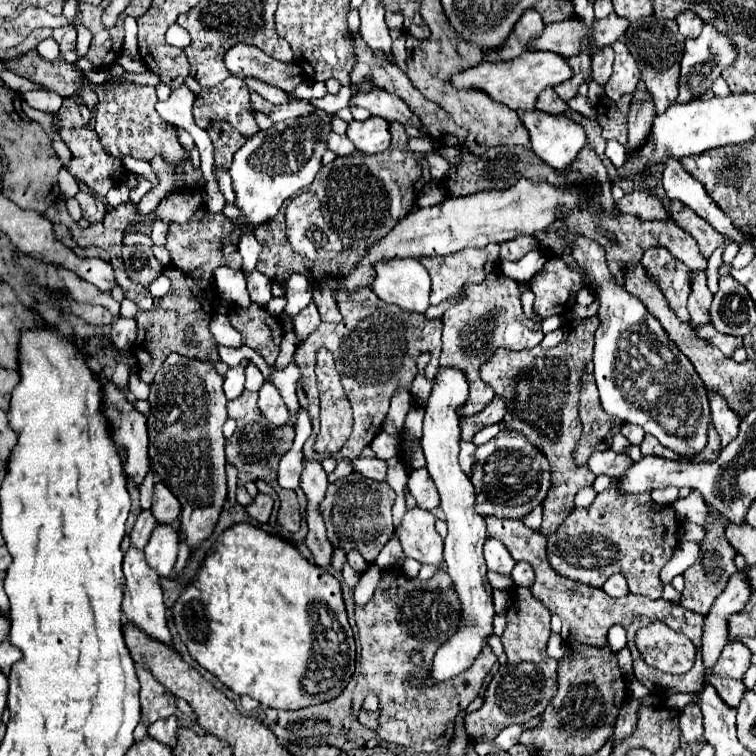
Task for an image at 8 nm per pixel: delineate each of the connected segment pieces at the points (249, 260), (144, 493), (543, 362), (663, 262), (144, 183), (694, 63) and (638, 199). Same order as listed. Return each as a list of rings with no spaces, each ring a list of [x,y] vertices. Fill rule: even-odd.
[[[244,235],[244,239],[240,239],[240,247],[238,247],[238,253],[242,255],[244,263],[242,263],[242,273],[248,275],[254,267],[256,267],[256,261],[258,261],[258,255],[260,255],[262,247],[260,243],[256,241],[254,235]]]
[[[151,467],[144,481],[139,486],[140,489],[140,505],[142,510],[150,509],[153,501],[154,492],[154,475],[155,471]]]
[[[598,317],[568,321],[562,327],[564,339],[554,349],[542,349],[542,347],[534,347],[528,351],[496,349],[492,357],[480,365],[480,375],[484,383],[488,383],[490,387],[498,387],[496,393],[504,397],[506,427],[520,429],[524,437],[532,445],[536,445],[550,461],[552,487],[548,489],[548,495],[542,503],[544,521],[540,527],[540,533],[544,537],[556,533],[556,527],[560,527],[560,523],[574,511],[574,495],[582,487],[590,487],[596,479],[596,475],[586,465],[578,467],[572,459],[572,451],[578,445],[578,437],[582,431],[578,419],[578,395],[582,389],[580,377],[582,369],[592,357],[596,327],[598,327]],[[524,357],[528,363],[526,367],[524,367]]]
[[[648,247],[642,255],[642,265],[658,281],[658,287],[664,291],[672,311],[680,321],[688,321],[686,299],[690,295],[690,269],[680,263],[666,247]]]
[[[136,173],[136,187],[130,191],[130,201],[136,205],[150,189],[152,189],[152,183],[144,175],[138,175]]]
[[[704,23],[702,33],[698,35],[698,39],[686,39],[684,43],[684,55],[682,55],[682,75],[680,75],[680,95],[678,101],[686,103],[690,99],[698,99],[702,97],[712,81],[716,77],[720,77],[724,67],[730,67],[736,61],[736,43],[732,43],[728,39],[728,35],[716,31],[716,27],[712,23]]]
[[[634,189],[618,201],[620,213],[632,213],[640,219],[666,219],[666,209],[662,201],[644,189]]]

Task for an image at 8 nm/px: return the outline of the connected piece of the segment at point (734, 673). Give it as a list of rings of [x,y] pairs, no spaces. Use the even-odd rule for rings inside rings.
[[[728,643],[724,647],[724,651],[720,653],[720,661],[716,661],[716,665],[712,669],[722,669],[722,675],[740,679],[746,673],[746,669],[750,667],[750,657],[752,657],[752,653],[748,651],[746,645]]]

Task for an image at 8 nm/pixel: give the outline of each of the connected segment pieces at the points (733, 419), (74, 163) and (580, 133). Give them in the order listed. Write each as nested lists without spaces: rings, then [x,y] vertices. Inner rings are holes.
[[[710,393],[710,409],[716,433],[722,439],[722,447],[726,447],[738,435],[740,417],[726,405],[726,401],[718,393]]]
[[[64,129],[62,141],[72,151],[68,169],[96,195],[106,195],[124,177],[122,161],[114,155],[108,155],[108,151],[100,147],[100,137],[94,129]]]
[[[526,111],[522,123],[530,133],[534,153],[558,171],[572,165],[586,145],[584,129],[564,115],[546,115],[542,111]]]

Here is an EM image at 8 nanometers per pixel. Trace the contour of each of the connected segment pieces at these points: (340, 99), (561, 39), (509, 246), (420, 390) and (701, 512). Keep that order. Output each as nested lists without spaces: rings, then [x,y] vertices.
[[[342,87],[338,95],[330,95],[328,93],[326,97],[314,98],[309,100],[309,102],[316,108],[326,109],[330,113],[336,113],[338,109],[346,107],[346,103],[350,101],[350,95],[352,95],[352,89],[350,87]]]
[[[610,13],[606,19],[586,25],[578,17],[546,25],[542,37],[530,43],[534,51],[554,51],[562,57],[580,55],[580,51],[598,51],[600,47],[610,47],[628,29],[628,21]]]
[[[520,235],[512,241],[500,243],[500,259],[516,261],[516,259],[522,259],[528,251],[534,251],[534,249],[540,249],[538,239],[534,235]]]
[[[418,371],[416,379],[414,379],[414,383],[412,383],[412,395],[414,395],[416,403],[426,405],[428,397],[430,397],[430,381],[426,381],[424,371]]]
[[[692,491],[688,497],[674,501],[674,507],[676,507],[678,517],[682,521],[692,521],[692,523],[698,523],[702,527],[706,525],[706,519],[710,515],[710,509],[704,503],[704,498],[700,491]]]

